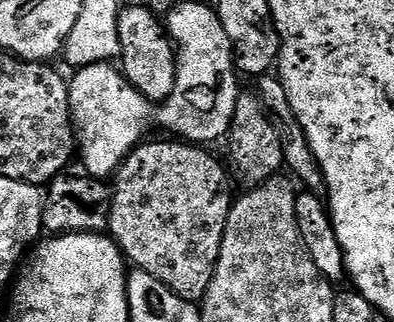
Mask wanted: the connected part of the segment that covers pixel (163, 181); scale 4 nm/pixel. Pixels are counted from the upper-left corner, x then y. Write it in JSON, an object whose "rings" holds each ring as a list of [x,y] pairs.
{"rings":[[[179,139],[167,140],[171,141],[148,140],[136,145],[114,174],[109,233],[134,268],[155,276],[185,300],[199,303],[213,279],[221,255],[221,243],[233,204],[233,181],[228,166],[224,162],[222,165],[213,154],[206,153],[203,150],[206,148]]]}

